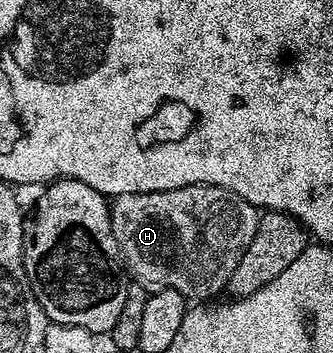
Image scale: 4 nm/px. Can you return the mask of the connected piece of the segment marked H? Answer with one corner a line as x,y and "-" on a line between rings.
188,185
167,191
119,195
112,198
109,214
115,239
121,248
121,260
128,276
136,284
146,291
179,291
179,295
190,302
205,303
216,298
213,296
228,286
235,267
239,267
239,259
243,259
243,251
251,247
251,239
255,239
257,230
259,210
257,206
247,203
247,199
223,187

